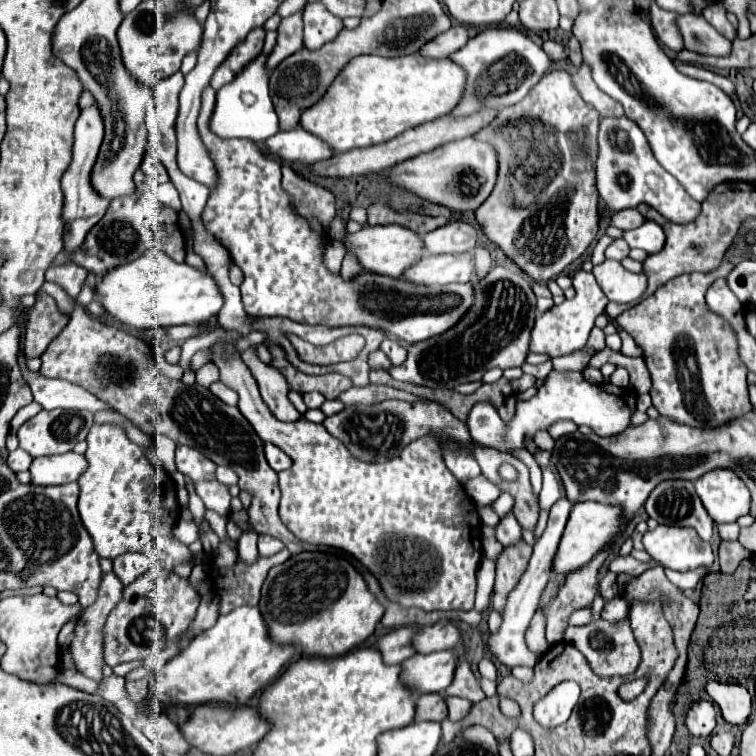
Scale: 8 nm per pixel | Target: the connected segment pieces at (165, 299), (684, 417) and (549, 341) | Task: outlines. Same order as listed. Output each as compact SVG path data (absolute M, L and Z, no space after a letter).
M148 250L134 262L114 268L98 284L98 298L106 312L136 330L160 330L178 324L200 324L218 316L224 298L210 276L190 264L178 264L162 250Z
M724 262L708 274L682 274L660 286L650 298L624 310L616 322L642 348L652 376L652 404L680 424L706 428L722 426L736 416L750 412L747 374L736 352L736 338L730 326L706 308L704 294L718 278L726 278L734 262Z
M578 270L574 274L574 290L576 290L576 296L572 300L566 300L560 306L552 306L544 314L536 316L536 322L534 322L534 328L530 334L530 352L546 354L552 360L556 356L566 356L566 354L572 354L586 346L590 330L594 328L594 320L596 320L596 316L604 314L608 298L602 292L602 288L598 286L594 274L584 272L584 270Z

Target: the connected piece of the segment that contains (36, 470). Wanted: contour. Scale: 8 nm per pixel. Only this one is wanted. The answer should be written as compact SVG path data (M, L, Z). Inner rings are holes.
M66 452L58 456L42 456L34 458L30 466L32 480L36 486L58 486L76 482L78 476L86 470L86 458L76 452Z

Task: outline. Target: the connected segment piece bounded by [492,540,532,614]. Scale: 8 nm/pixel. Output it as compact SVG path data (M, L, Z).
M522 540L516 546L504 548L504 552L498 558L496 564L496 584L494 584L494 594L492 594L492 608L500 614L504 614L508 594L518 586L522 574L526 572L528 560L530 560L532 548Z

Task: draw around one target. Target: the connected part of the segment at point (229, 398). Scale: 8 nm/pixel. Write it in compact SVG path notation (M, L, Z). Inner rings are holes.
M214 382L212 386L210 386L210 390L222 400L222 402L226 402L228 406L236 406L236 400L238 400L238 396L234 394L234 390L230 390L226 384L222 384L222 382Z

